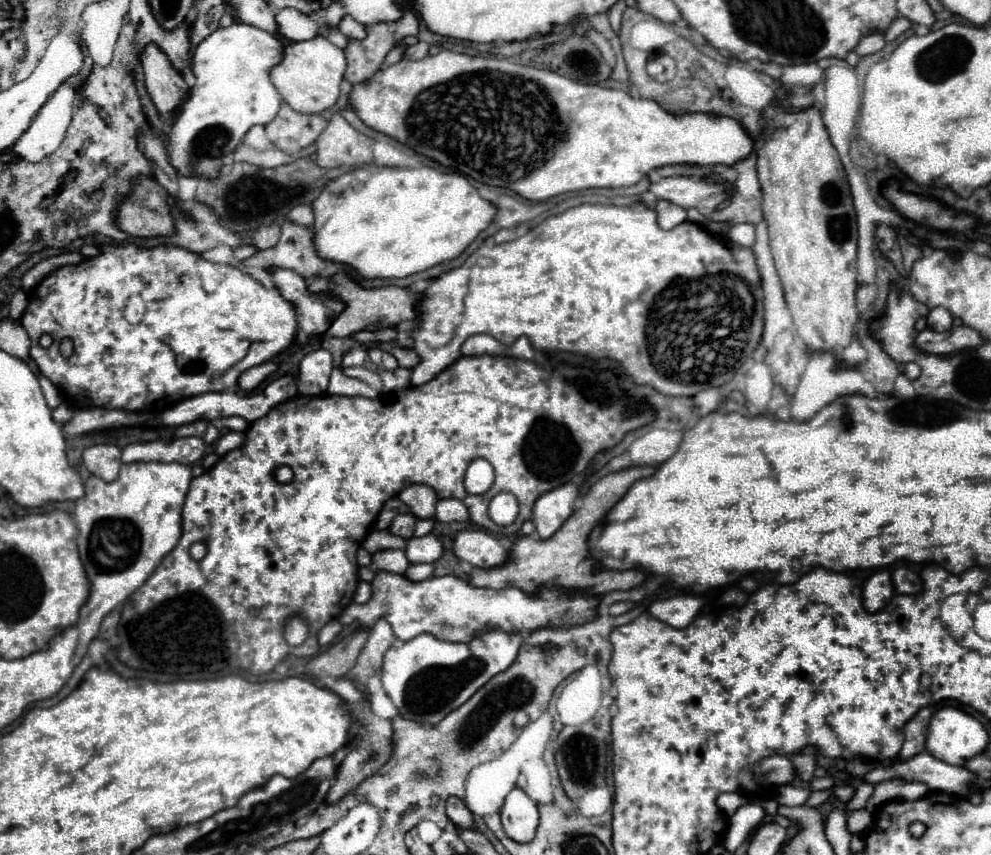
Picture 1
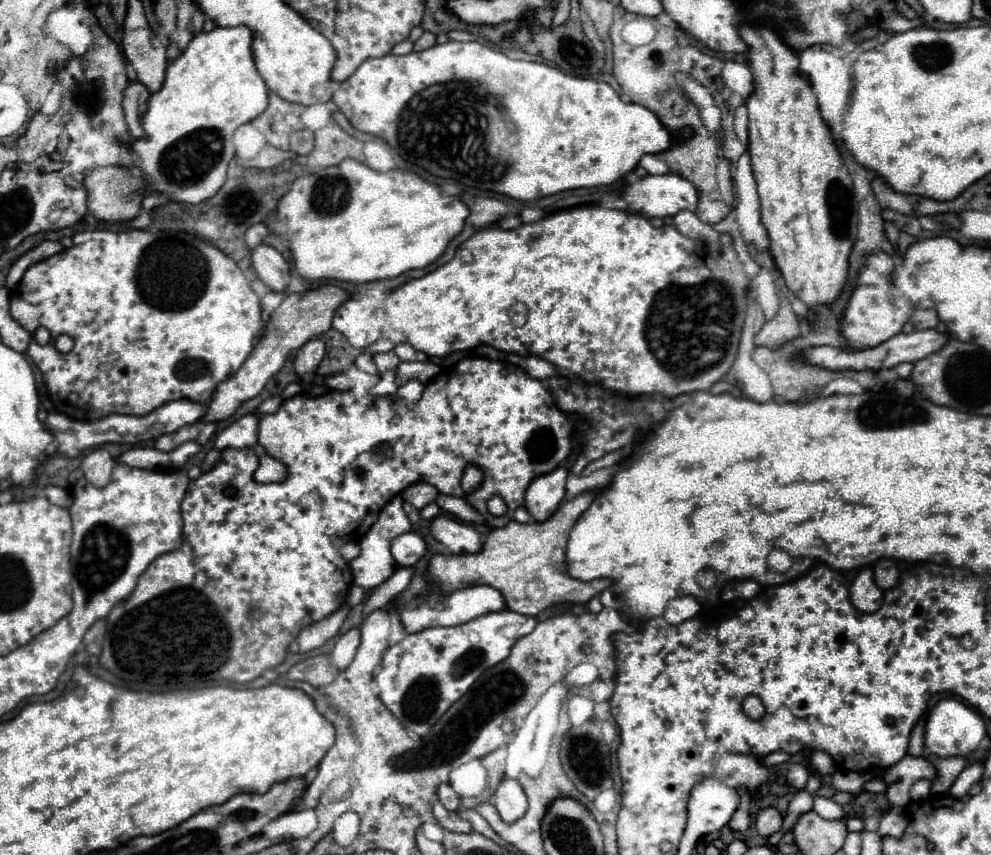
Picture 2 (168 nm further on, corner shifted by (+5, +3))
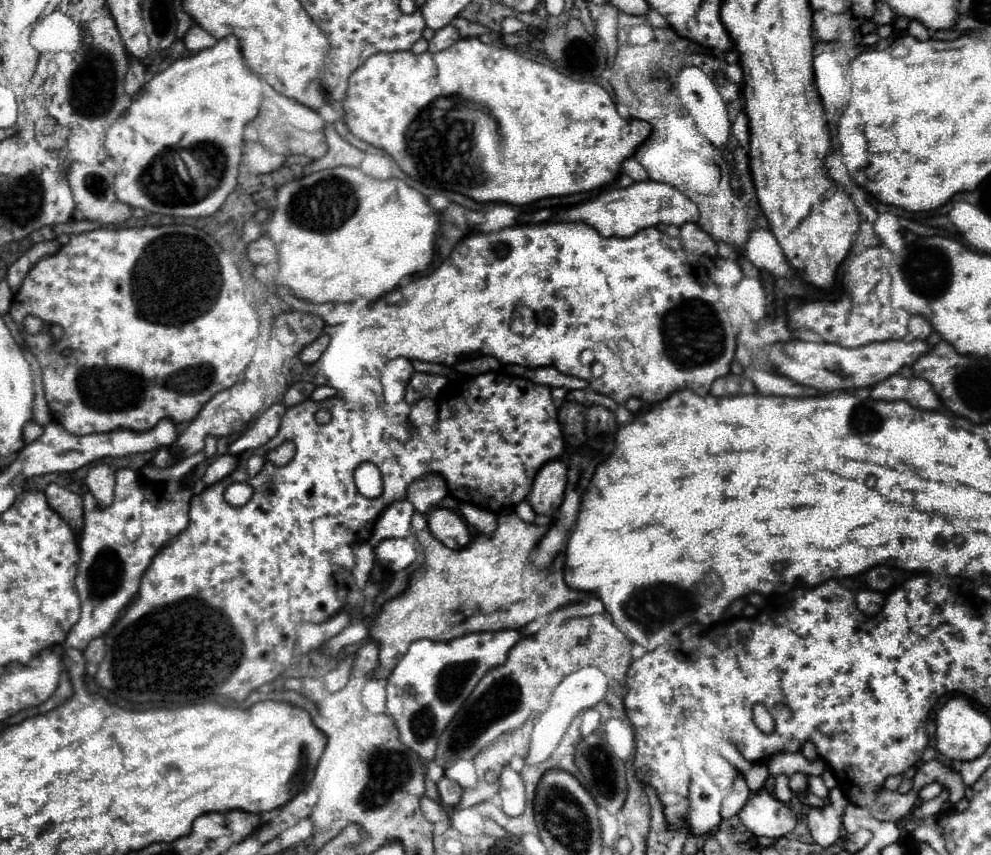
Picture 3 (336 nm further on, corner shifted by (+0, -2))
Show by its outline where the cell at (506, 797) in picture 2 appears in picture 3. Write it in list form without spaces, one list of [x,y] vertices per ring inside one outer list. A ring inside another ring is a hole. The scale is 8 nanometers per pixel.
[[[510,767],[502,769],[500,775],[500,797],[502,797],[502,811],[510,817],[518,817],[526,809],[526,793],[520,773],[512,771]]]

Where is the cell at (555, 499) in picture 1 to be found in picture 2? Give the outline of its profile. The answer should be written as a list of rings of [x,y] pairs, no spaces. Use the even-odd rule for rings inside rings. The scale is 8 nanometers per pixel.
[[[563,466],[549,472],[549,476],[537,476],[529,484],[525,494],[525,508],[537,522],[545,522],[565,498],[565,480],[567,470]]]

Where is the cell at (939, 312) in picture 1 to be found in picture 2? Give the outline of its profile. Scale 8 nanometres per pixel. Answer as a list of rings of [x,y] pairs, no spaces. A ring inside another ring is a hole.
[[[915,308],[915,310],[911,312],[911,318],[909,318],[909,320],[913,322],[915,330],[935,328],[935,326],[937,326],[937,322],[939,322],[937,312],[933,312],[933,310],[919,310],[919,308]]]

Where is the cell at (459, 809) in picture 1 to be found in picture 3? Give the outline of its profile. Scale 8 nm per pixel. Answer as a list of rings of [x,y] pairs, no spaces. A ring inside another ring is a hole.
[[[442,777],[438,781],[438,791],[440,791],[440,797],[442,797],[442,805],[446,807],[456,807],[460,803],[460,797],[462,797],[462,787],[454,781],[450,781],[448,777]]]

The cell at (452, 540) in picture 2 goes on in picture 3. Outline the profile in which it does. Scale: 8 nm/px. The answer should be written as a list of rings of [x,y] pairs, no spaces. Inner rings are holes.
[[[432,509],[428,517],[428,527],[432,535],[450,549],[464,549],[472,539],[462,517],[448,509]]]

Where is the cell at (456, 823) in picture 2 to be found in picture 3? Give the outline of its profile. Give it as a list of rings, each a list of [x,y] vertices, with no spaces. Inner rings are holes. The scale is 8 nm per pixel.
[[[428,797],[422,799],[422,811],[424,811],[424,817],[432,823],[450,823],[450,817],[448,817],[446,809],[440,803],[436,803]]]

